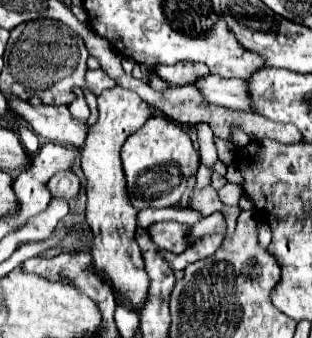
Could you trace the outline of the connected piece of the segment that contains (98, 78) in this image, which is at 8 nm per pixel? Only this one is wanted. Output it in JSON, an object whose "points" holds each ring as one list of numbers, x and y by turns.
{"points":[[99,68,99,70,87,70,87,88,93,92,93,94,101,94,105,88,113,88,115,86,115,80,109,78,109,74]]}

